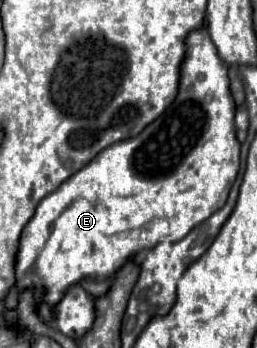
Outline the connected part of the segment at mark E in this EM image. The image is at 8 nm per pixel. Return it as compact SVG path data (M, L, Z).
M207 23L185 39L179 91L171 107L147 125L137 137L119 141L99 153L79 173L71 175L59 189L49 193L23 229L17 253L17 285L31 287L35 301L45 287L45 301L55 305L67 287L83 277L111 277L127 257L151 249L159 241L179 241L211 213L219 211L239 173L239 149L235 127L235 101L229 87L229 71L217 55L207 33Z

